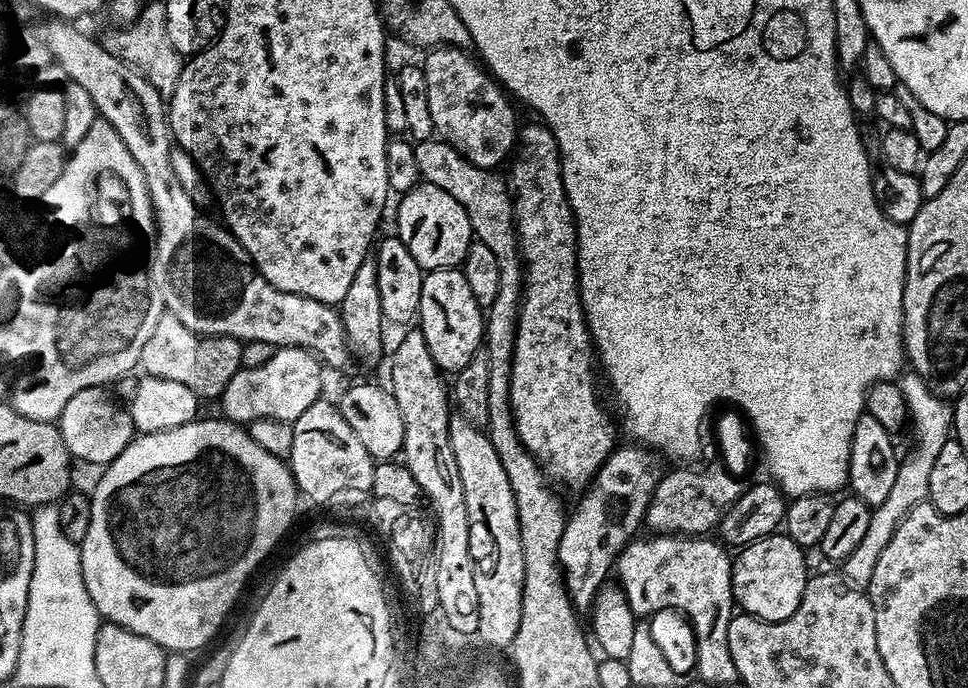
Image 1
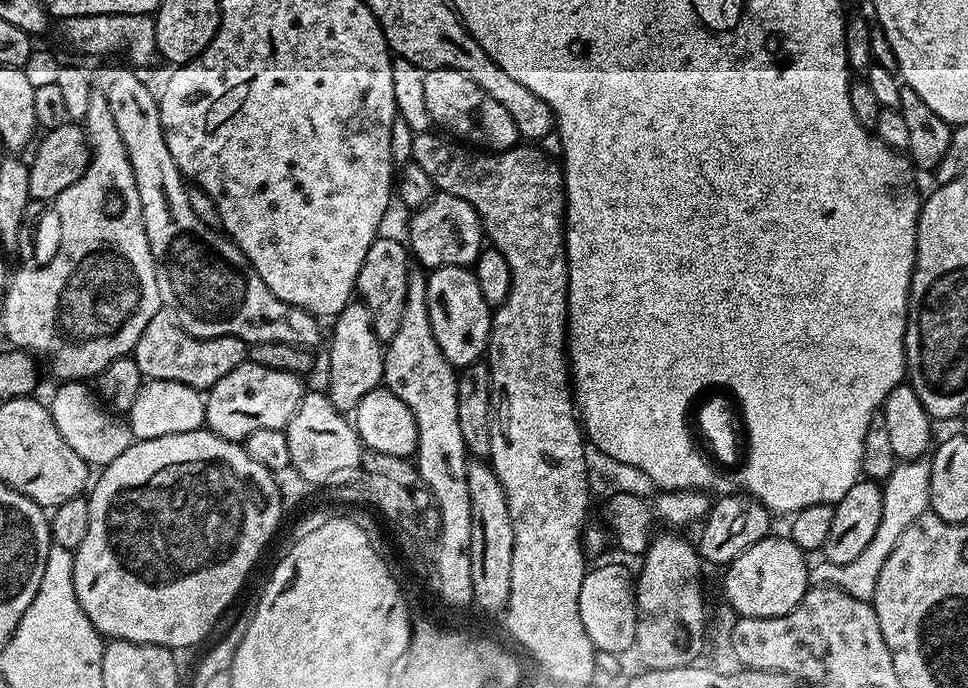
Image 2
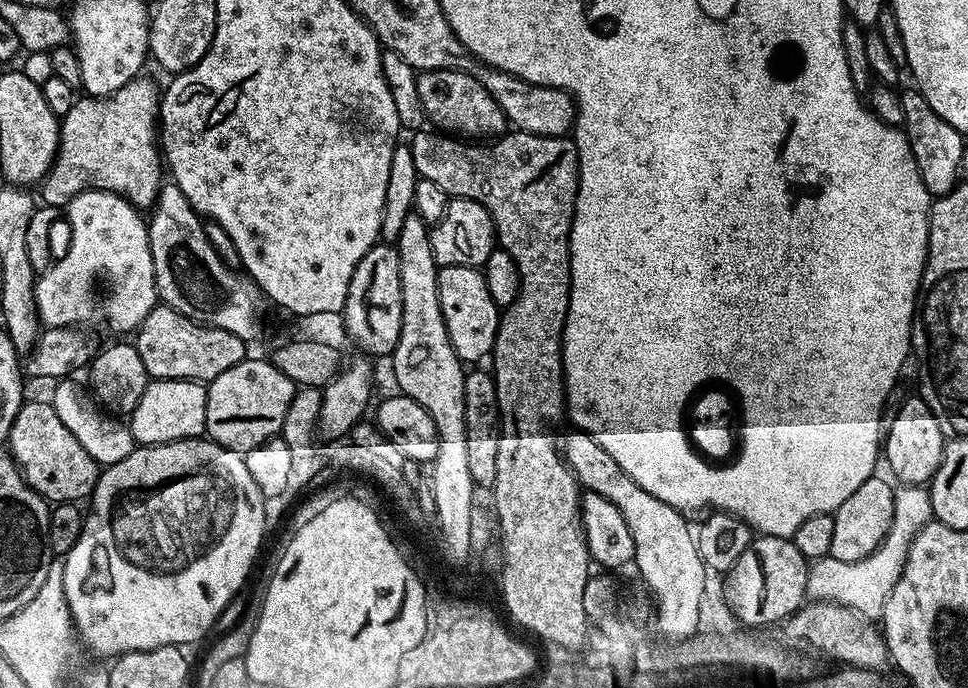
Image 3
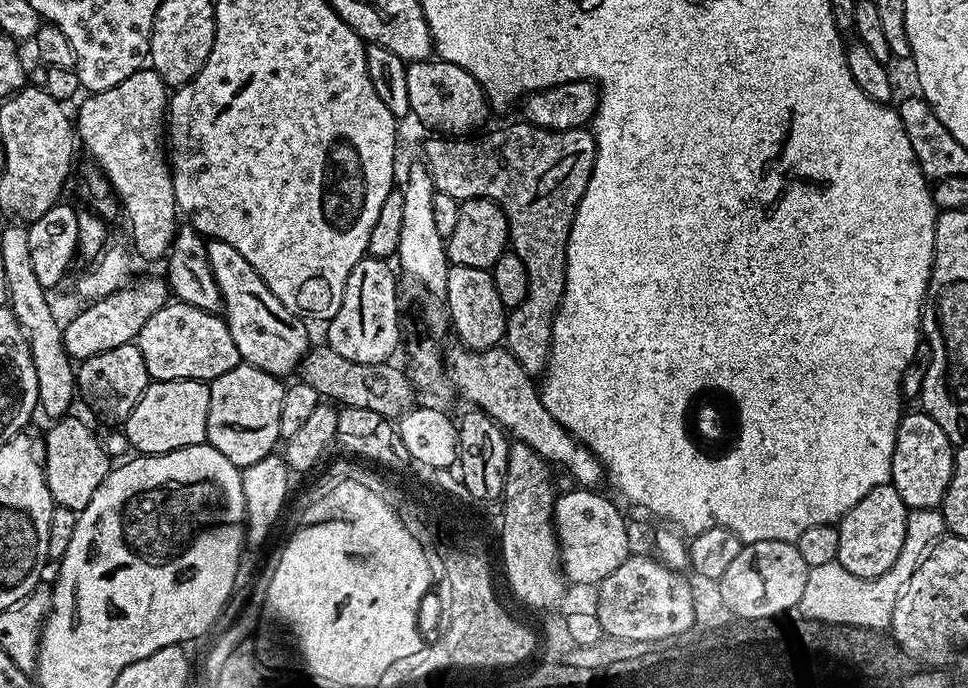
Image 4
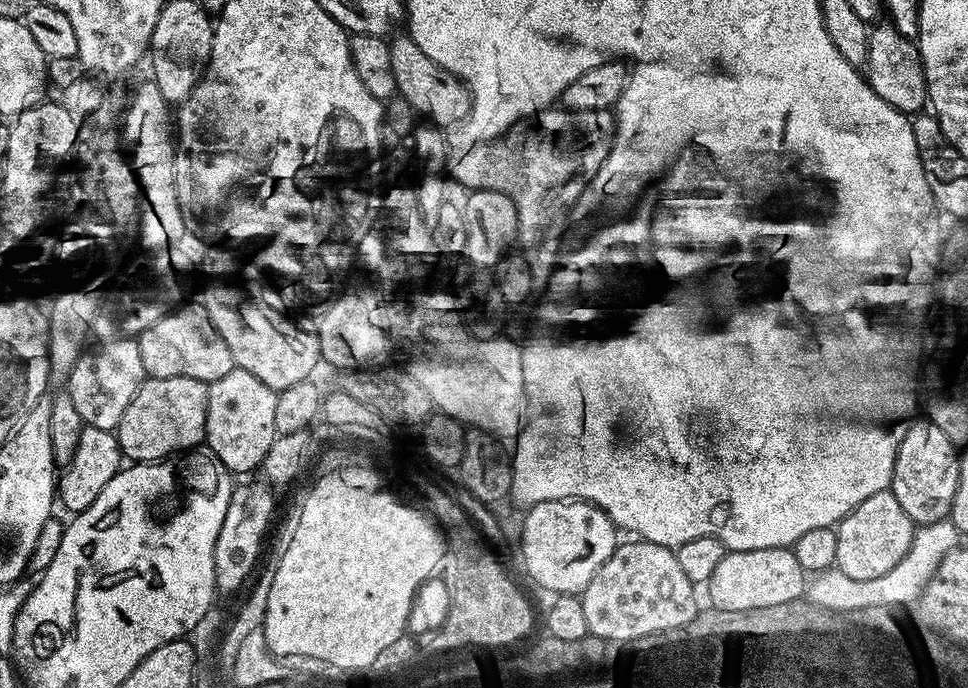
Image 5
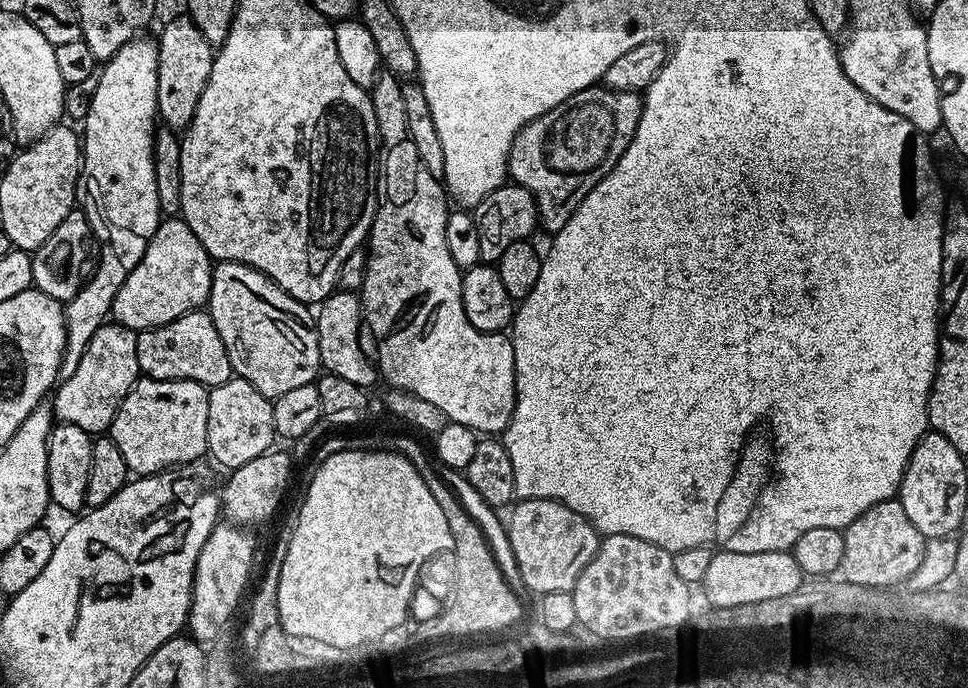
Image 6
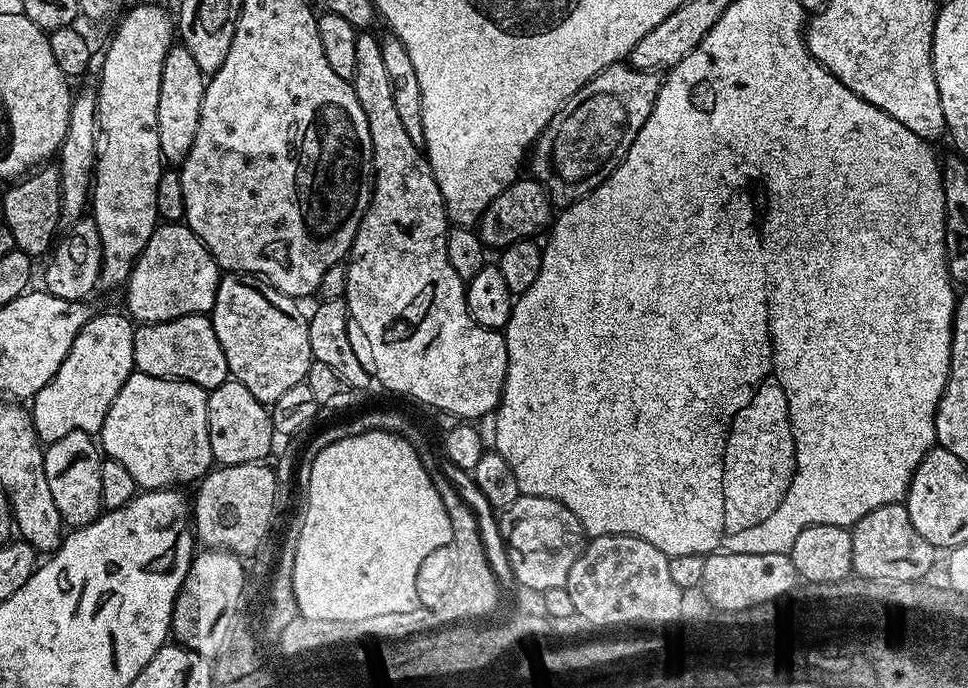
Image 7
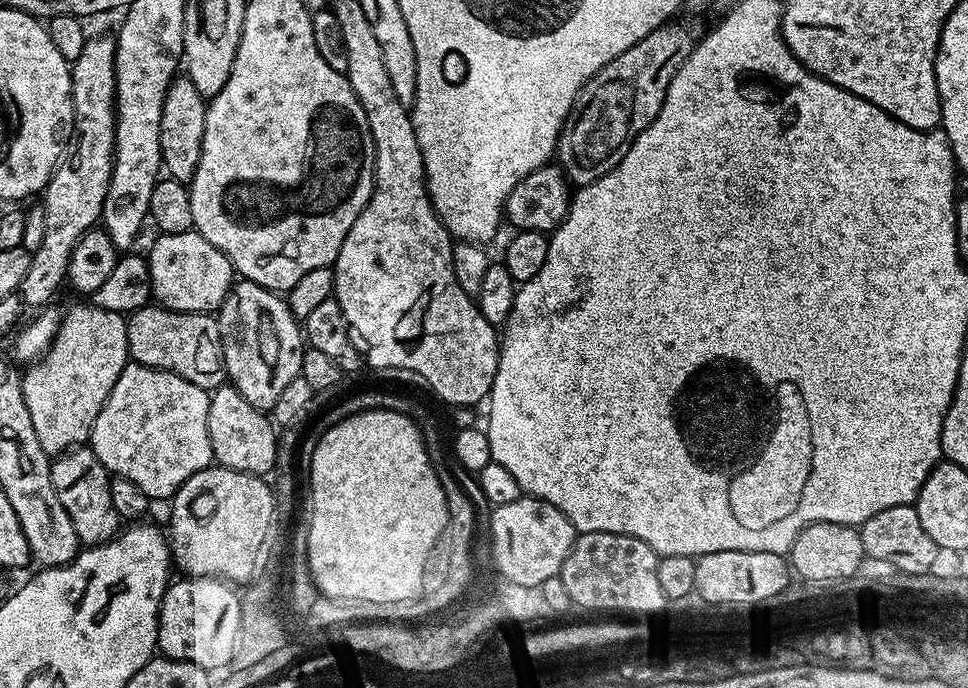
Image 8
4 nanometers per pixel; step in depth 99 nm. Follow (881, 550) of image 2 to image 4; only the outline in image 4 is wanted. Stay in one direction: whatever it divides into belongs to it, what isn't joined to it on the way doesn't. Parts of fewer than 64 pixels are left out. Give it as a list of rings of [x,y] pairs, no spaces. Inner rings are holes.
[[[917,508],[909,511],[906,542],[902,542],[902,554],[898,562],[878,578],[858,578],[850,574],[838,563],[826,566],[814,566],[808,569],[806,586],[798,612],[805,620],[820,620],[822,623],[850,624],[861,628],[884,630],[891,625],[894,606],[898,602],[901,590],[910,582],[910,574],[924,561],[933,544],[945,535],[943,511],[934,508]]]

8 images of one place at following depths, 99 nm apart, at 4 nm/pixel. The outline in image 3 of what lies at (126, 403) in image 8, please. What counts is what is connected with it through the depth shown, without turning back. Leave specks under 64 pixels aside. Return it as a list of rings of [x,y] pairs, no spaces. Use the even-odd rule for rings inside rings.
[[[149,379],[138,406],[130,413],[132,438],[137,445],[169,444],[175,440],[200,438],[206,432],[207,387],[199,380]]]

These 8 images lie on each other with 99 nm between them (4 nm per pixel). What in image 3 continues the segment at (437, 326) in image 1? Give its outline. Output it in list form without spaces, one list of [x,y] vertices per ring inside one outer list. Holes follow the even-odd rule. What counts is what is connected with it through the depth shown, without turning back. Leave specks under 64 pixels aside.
[[[443,266],[437,271],[436,277],[438,278],[438,302],[440,303],[440,309],[442,310],[442,318],[446,322],[446,330],[448,331],[448,340],[452,343],[452,349],[456,351],[456,357],[462,362],[469,362],[468,360],[476,360],[472,362],[480,362],[480,360],[489,355],[496,341],[496,331],[500,325],[500,313],[501,309],[496,307],[494,298],[490,298],[490,290],[486,290],[486,278],[483,271],[480,268],[467,268],[466,266]]]

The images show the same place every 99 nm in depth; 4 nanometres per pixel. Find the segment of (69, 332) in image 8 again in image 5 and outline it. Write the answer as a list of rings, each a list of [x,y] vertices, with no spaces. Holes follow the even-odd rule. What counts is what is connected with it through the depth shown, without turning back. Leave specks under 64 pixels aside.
[[[108,338],[97,348],[89,347],[78,358],[66,385],[66,395],[87,427],[111,432],[122,422],[126,406],[130,406],[145,379],[139,339]]]

